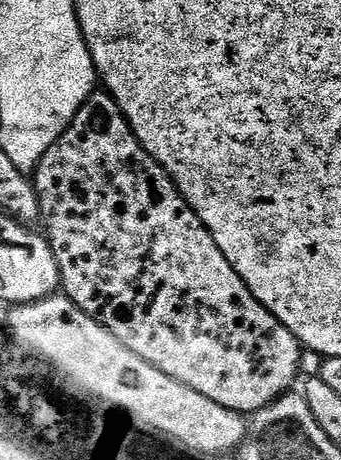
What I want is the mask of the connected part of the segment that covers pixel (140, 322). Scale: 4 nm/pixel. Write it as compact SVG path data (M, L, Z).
M95 92L88 96L85 104L76 112L70 127L40 160L38 169L33 171L32 181L42 213L40 222L41 225L46 225L44 234L56 256L61 293L71 298L84 313L92 316L104 328L108 328L108 332L112 332L112 336L116 336L116 340L120 340L124 348L136 352L140 360L148 360L152 368L160 368L164 376L172 376L172 380L188 384L188 388L200 392L200 396L208 396L208 400L216 400L216 404L243 416L254 415L293 387L290 385L298 378L298 365L302 362L302 354L304 355L297 336L280 320L276 320L276 316L268 312L268 308L264 308L260 300L256 300L256 296L244 284L232 264L228 264L224 252L220 252L216 240L210 235L210 229L186 203L176 183L169 178L164 167L138 143L138 138L130 131L128 120L111 94Z

